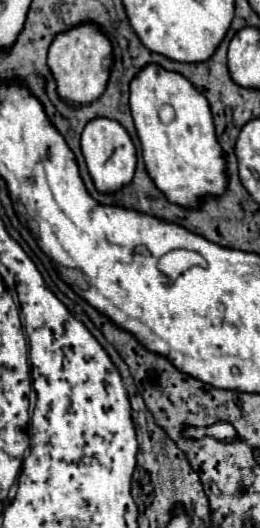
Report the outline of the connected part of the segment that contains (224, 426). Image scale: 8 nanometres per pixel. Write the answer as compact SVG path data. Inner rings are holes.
M215 423L215 425L207 427L205 435L211 435L211 437L215 437L219 441L233 441L235 439L235 431L233 431L233 427L229 423Z

